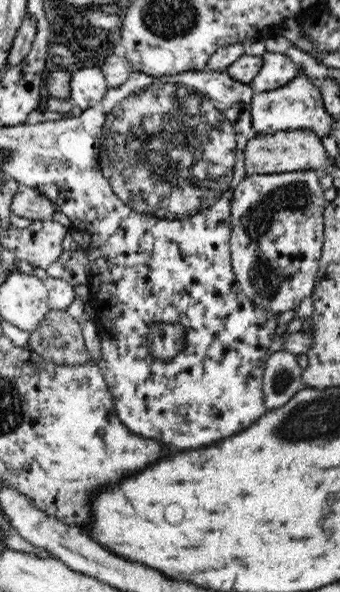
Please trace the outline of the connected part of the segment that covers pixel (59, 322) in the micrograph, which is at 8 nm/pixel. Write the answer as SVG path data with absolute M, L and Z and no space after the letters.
M66 309L48 310L30 332L28 347L56 364L78 366L90 358L80 323Z

